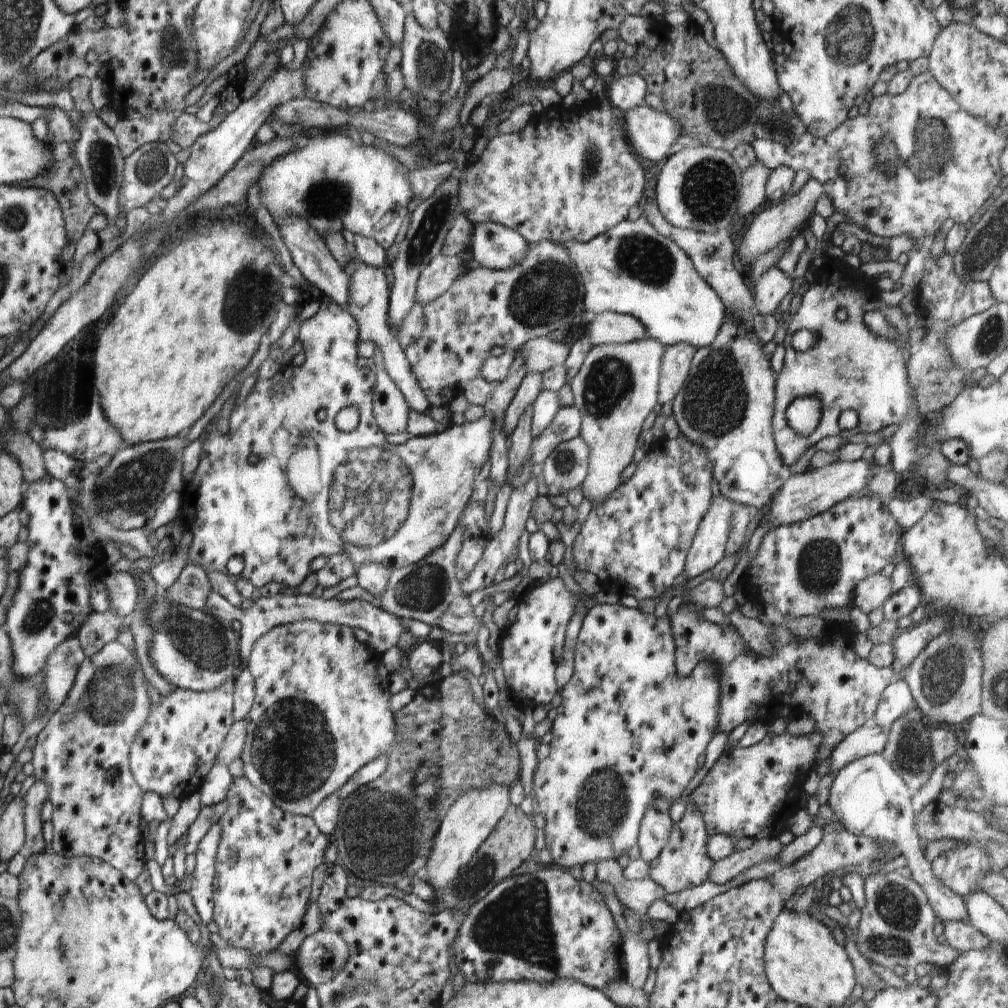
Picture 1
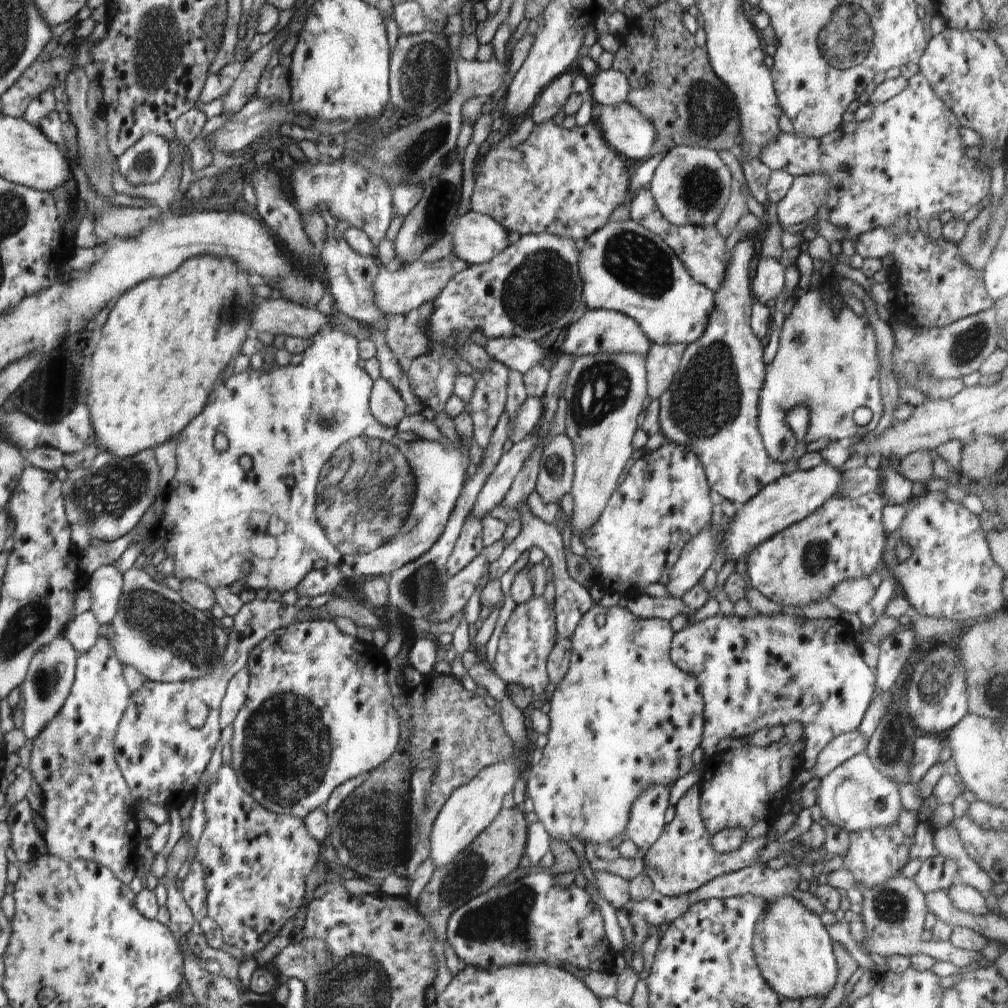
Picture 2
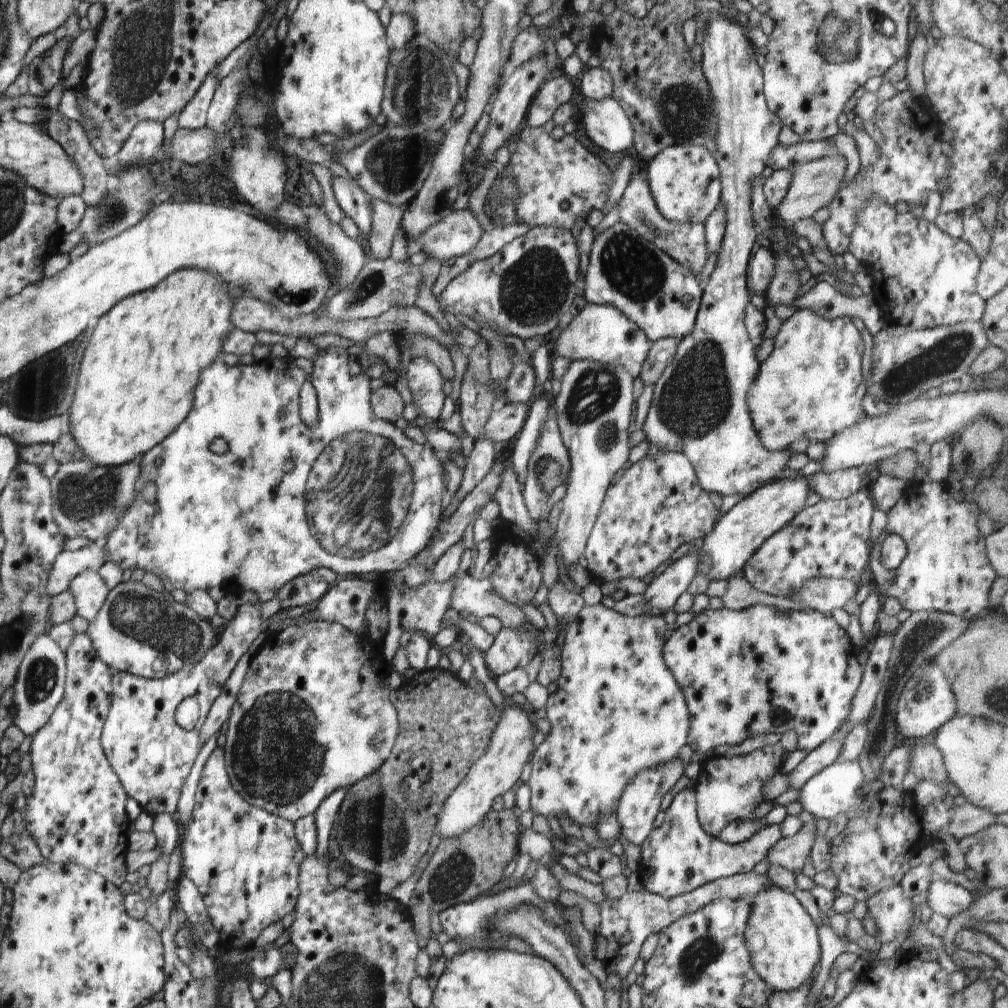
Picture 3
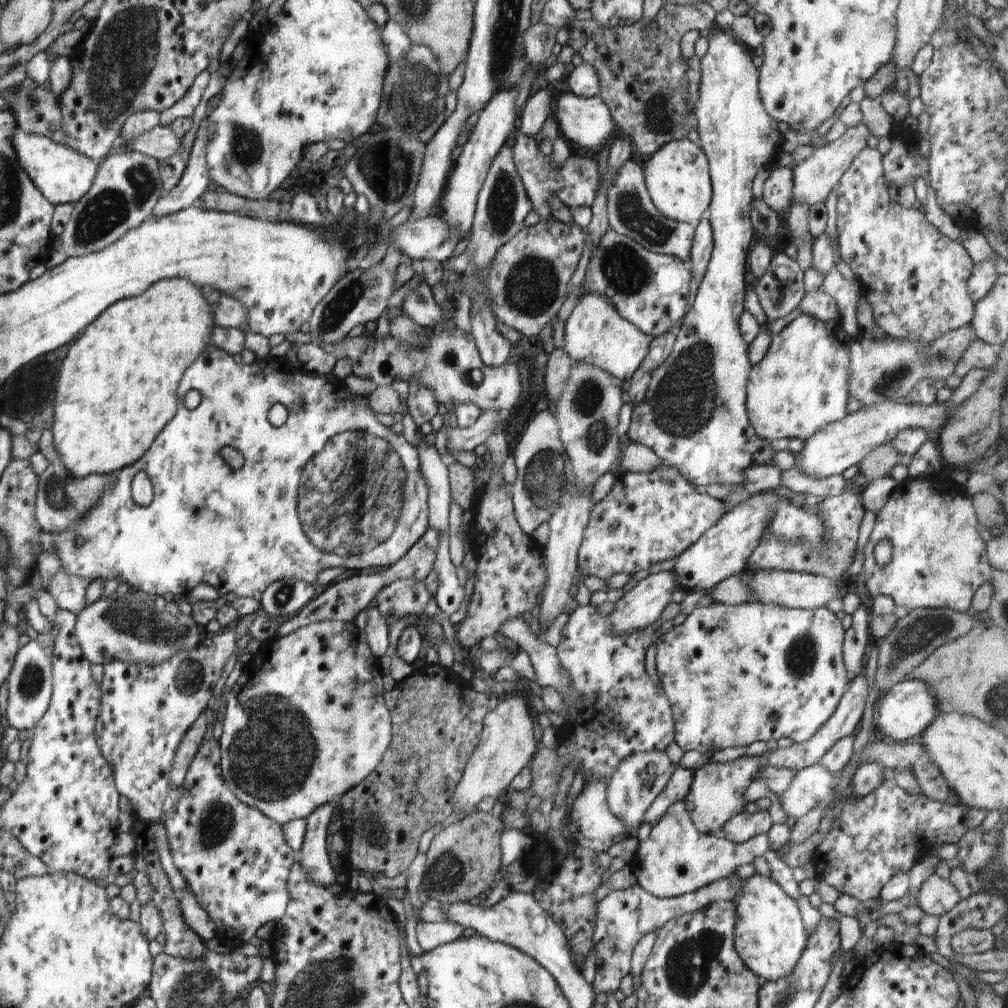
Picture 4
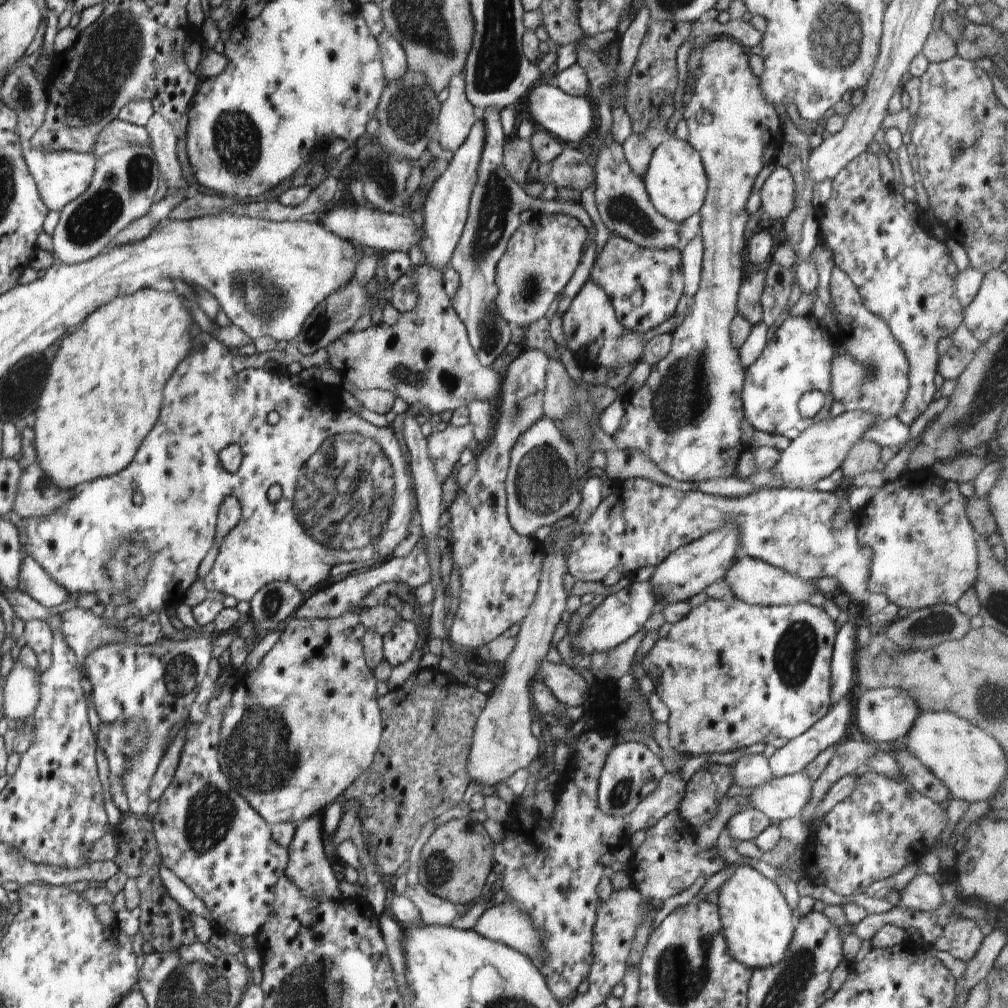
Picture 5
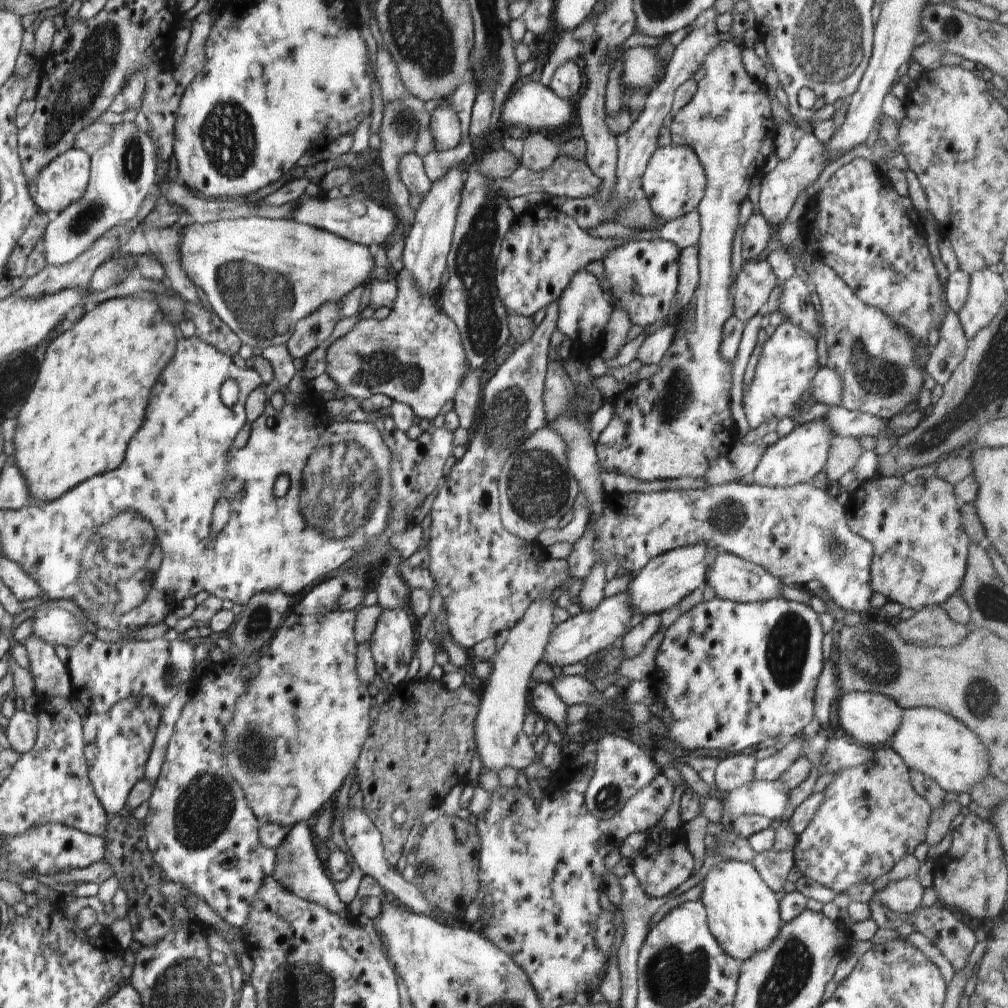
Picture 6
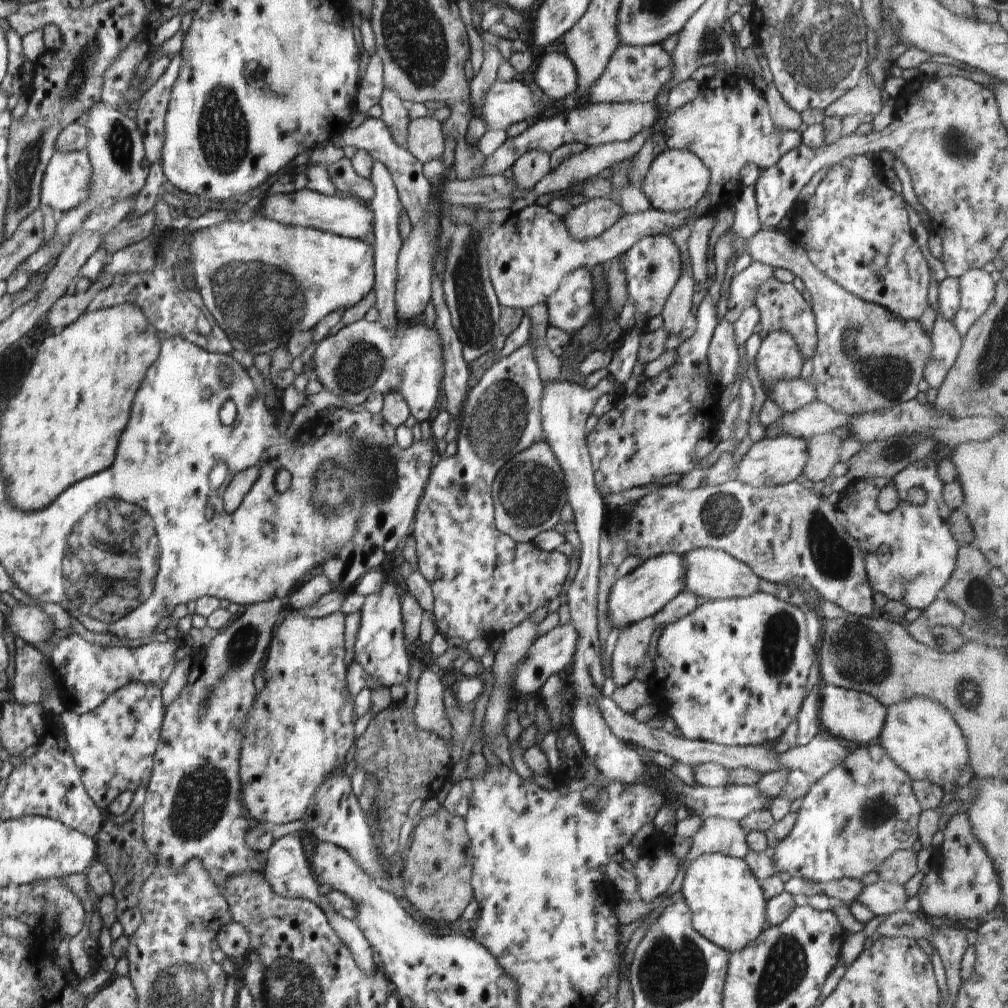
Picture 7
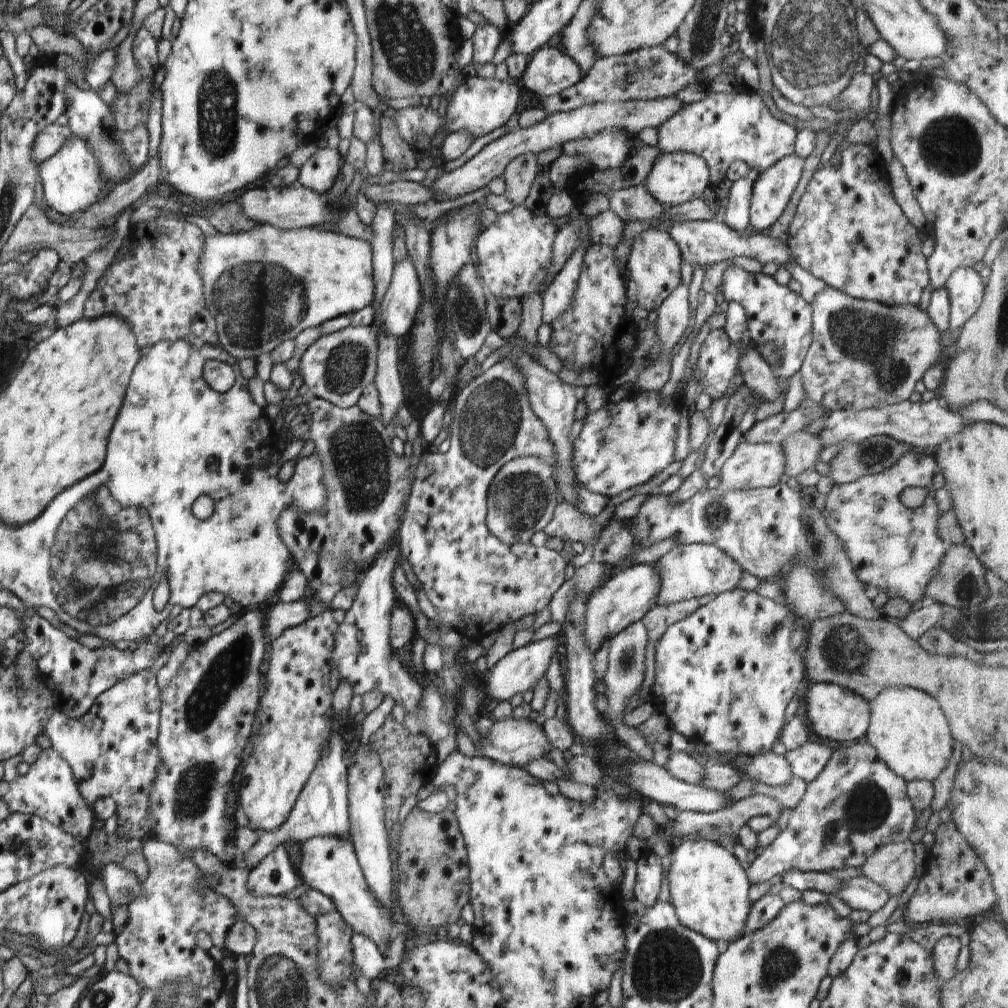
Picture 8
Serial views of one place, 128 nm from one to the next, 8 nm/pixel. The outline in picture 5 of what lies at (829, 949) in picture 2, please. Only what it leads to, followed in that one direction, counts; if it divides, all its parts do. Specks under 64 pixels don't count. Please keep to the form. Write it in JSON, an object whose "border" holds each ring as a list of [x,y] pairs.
{"border":[[[736,865],[734,874],[715,892],[713,901],[719,907],[728,952],[734,960],[752,970],[784,960],[797,921],[775,882],[751,866]]]}

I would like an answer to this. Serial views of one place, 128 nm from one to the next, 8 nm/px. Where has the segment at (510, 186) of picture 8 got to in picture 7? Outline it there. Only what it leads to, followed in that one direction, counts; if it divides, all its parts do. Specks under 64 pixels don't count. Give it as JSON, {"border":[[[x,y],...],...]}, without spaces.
{"border":[[[529,150],[525,152],[511,166],[515,186],[521,190],[531,190],[531,188],[550,171],[550,153],[539,150]]]}

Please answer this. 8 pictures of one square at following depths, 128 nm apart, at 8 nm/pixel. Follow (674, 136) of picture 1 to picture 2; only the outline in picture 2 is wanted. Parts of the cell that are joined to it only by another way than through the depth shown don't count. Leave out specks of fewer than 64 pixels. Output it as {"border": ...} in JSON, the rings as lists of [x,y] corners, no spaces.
{"border":[[[626,101],[602,105],[596,120],[603,139],[627,161],[645,161],[651,154],[655,130],[636,107]]]}

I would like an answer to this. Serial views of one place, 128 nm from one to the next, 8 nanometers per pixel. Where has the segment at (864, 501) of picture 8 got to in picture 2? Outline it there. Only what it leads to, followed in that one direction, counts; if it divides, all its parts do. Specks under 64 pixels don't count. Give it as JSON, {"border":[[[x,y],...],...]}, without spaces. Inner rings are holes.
{"border":[[[927,491],[919,497],[912,496],[900,526],[887,533],[883,558],[886,568],[897,580],[898,590],[903,592],[911,608],[919,615],[942,617],[965,624],[969,620],[991,617],[995,612],[1006,608],[1002,594],[1005,572],[994,562],[987,538],[980,526],[978,515],[958,503],[948,499],[942,491]],[[896,540],[903,540],[912,548],[912,555],[898,563],[895,556]]]}

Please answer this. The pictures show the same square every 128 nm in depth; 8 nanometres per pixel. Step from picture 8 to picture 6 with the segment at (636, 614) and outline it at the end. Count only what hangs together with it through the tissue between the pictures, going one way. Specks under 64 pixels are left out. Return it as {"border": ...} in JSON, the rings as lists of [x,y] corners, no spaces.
{"border":[[[699,542],[694,545],[680,547],[655,556],[640,569],[627,588],[627,601],[631,614],[661,614],[664,610],[674,608],[694,589],[705,584],[707,568],[714,560],[718,548]]]}

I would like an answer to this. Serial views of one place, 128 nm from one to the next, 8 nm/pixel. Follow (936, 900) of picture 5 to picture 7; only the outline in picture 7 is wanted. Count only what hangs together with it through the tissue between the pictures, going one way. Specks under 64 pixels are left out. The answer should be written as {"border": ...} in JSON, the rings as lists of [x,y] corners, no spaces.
{"border":[[[878,879],[872,884],[864,885],[856,901],[866,905],[878,916],[900,911],[907,900],[904,885]]]}

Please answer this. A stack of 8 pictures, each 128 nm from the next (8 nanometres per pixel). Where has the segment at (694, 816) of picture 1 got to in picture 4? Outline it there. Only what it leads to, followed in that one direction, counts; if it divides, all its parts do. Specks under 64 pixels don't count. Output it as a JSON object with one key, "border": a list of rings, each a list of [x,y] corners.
{"border":[[[674,802],[653,826],[650,836],[640,842],[631,865],[637,885],[657,898],[675,898],[692,893],[716,880],[732,877],[739,866],[752,864],[770,848],[768,834],[733,844],[721,835],[704,835],[696,830],[686,802]]]}

